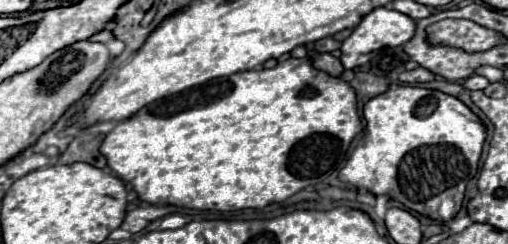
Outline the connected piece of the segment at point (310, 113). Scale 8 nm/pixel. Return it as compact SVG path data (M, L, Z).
M306 56L306 58L288 58L270 70L262 68L262 70L236 72L232 76L216 78L216 80L210 80L202 86L194 86L194 88L184 90L180 94L152 102L146 108L142 108L138 114L134 114L132 118L118 122L116 128L104 138L100 152L106 156L108 166L116 172L116 176L120 176L124 182L130 182L134 186L134 190L138 192L140 200L144 200L144 202L174 204L174 206L196 208L196 210L230 212L230 210L242 210L242 208L264 208L270 202L284 202L286 198L304 190L306 186L314 186L314 184L324 182L330 176L330 172L336 168L336 164L346 158L346 150L348 150L352 138L360 130L362 130L362 122L358 116L354 88L348 82L344 82L342 78L330 76L330 74L314 68L312 60Z

